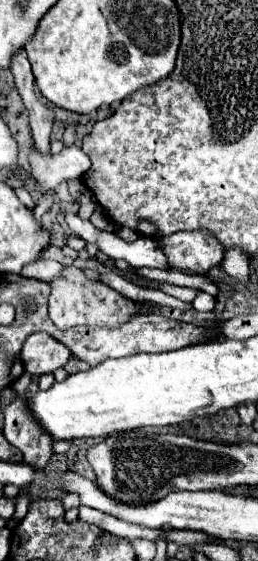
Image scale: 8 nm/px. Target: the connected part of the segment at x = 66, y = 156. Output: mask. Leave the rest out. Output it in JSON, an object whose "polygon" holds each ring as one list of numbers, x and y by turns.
{"polygon":[[35,146,29,152,31,174,41,185,41,198,33,208,35,218,41,222,41,216,53,206,55,188,69,180,79,178,91,168,89,156,79,146,63,148,59,154,43,154]]}

